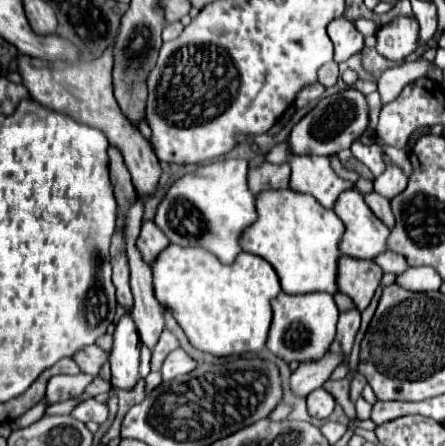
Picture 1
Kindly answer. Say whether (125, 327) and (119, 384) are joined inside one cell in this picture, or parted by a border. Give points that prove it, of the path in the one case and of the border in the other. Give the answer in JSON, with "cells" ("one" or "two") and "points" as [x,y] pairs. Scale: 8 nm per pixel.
{"cells":"one","points":[[124,356]]}

